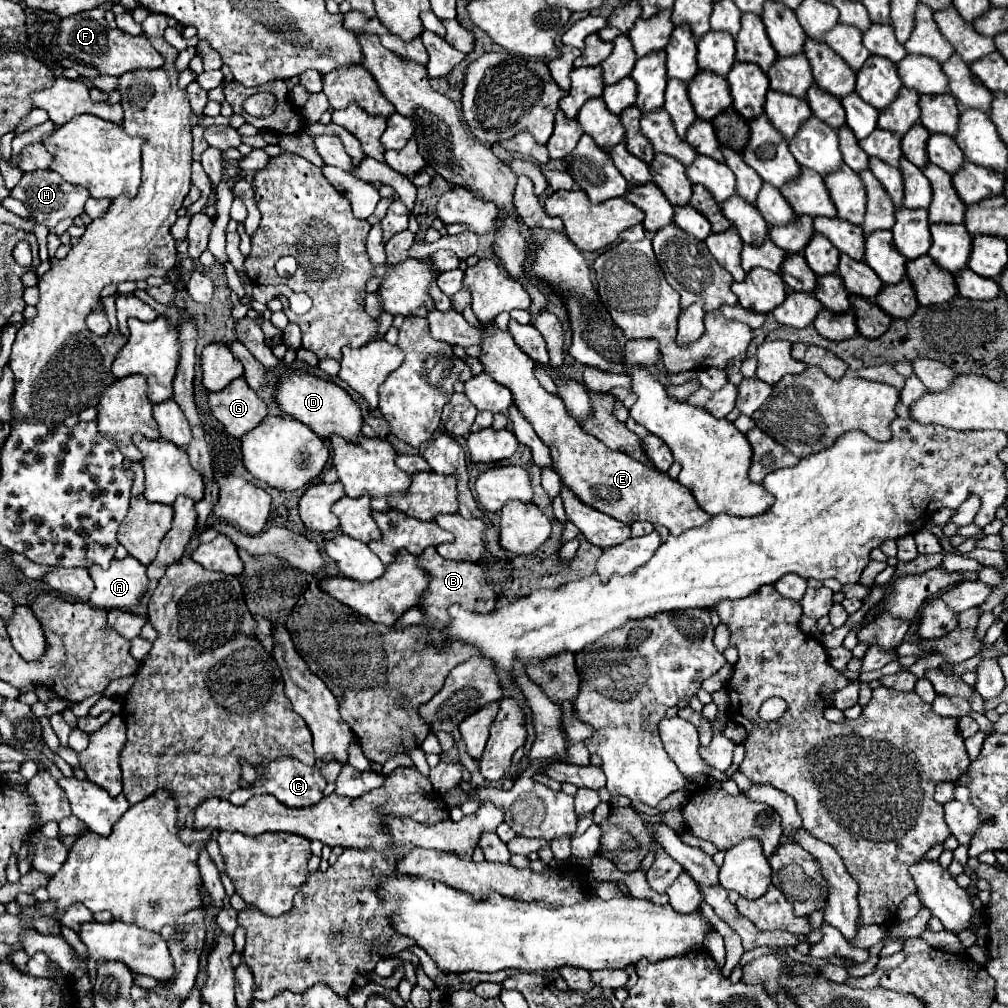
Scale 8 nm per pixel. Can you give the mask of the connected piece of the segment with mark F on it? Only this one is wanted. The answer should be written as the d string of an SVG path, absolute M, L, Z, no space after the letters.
M102 7L60 19L56 45L70 57L82 61L88 67L94 67L98 73L114 75L114 77L120 77L122 73L138 67L156 69L164 65L164 57L150 45L150 41L144 35L130 35L120 29L110 29L104 19Z

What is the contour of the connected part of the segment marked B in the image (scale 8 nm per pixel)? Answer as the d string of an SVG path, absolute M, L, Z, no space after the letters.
M426 547L422 551L422 555L418 555L418 567L424 569L430 577L426 591L422 593L422 597L418 601L418 609L430 613L432 617L436 617L440 621L448 621L450 617L446 615L446 609L454 603L458 603L464 609L474 611L474 613L490 613L494 609L496 593L490 589L488 583L484 583L484 573L476 563L450 561L450 559L440 557L434 547Z

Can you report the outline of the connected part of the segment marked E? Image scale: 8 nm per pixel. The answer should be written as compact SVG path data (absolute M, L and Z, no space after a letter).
M494 321L486 323L480 327L480 331L484 333L482 335L482 341L480 341L480 363L484 365L484 373L488 373L496 383L504 385L506 389L510 389L512 393L512 401L514 405L518 407L518 411L524 415L524 419L528 419L532 423L532 429L536 431L536 435L550 447L552 451L552 461L554 461L554 471L560 475L562 483L568 485L578 499L582 499L586 505L630 525L634 523L636 519L640 521L650 521L650 523L658 523L658 525L664 525L670 529L670 535L680 535L684 533L686 529L692 529L692 527L700 527L704 523L708 523L712 519L712 515L708 515L706 511L702 511L694 499L694 495L690 493L690 489L686 489L684 485L680 485L678 481L670 479L666 473L650 467L650 465L644 465L632 457L628 457L626 453L620 453L620 451L612 451L608 449L602 441L598 441L596 437L588 435L580 423L576 419L572 419L562 403L562 399L558 395L552 395L548 393L540 383L538 379L534 377L534 361L518 349L516 341L512 339L510 331L500 331L496 329Z

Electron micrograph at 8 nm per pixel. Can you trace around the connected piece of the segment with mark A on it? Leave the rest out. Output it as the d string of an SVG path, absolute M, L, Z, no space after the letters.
M130 555L124 559L112 559L108 569L92 565L88 573L94 581L90 605L108 611L132 609L148 587L146 567Z

